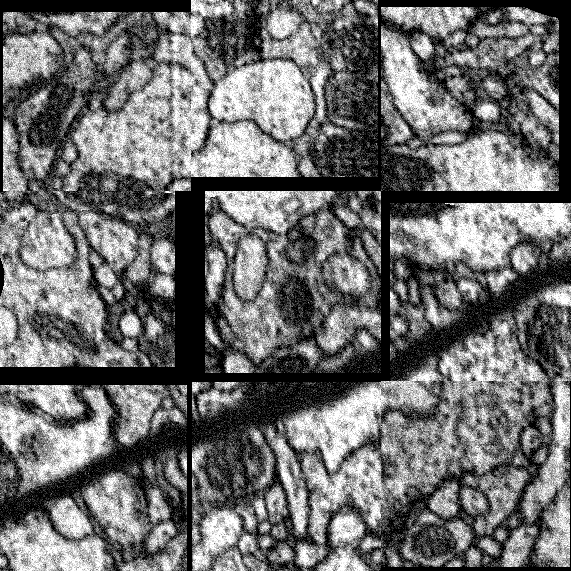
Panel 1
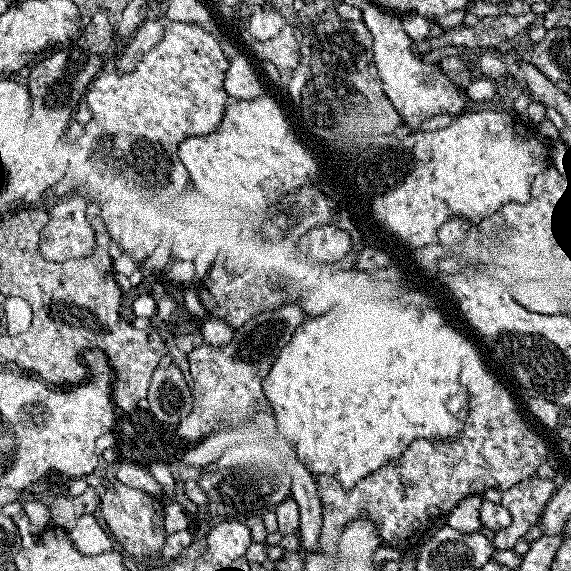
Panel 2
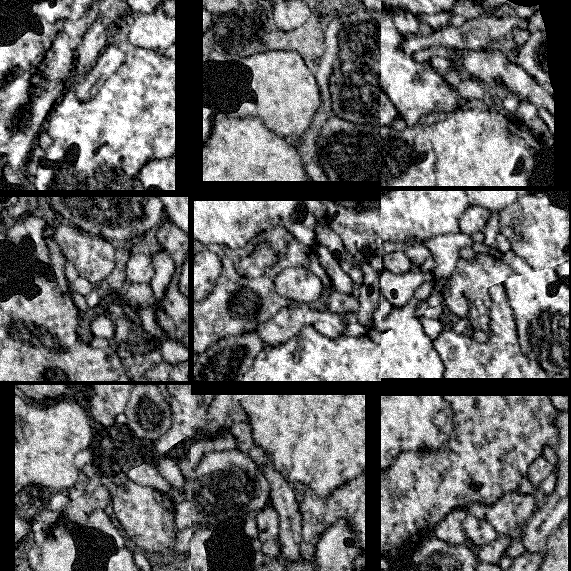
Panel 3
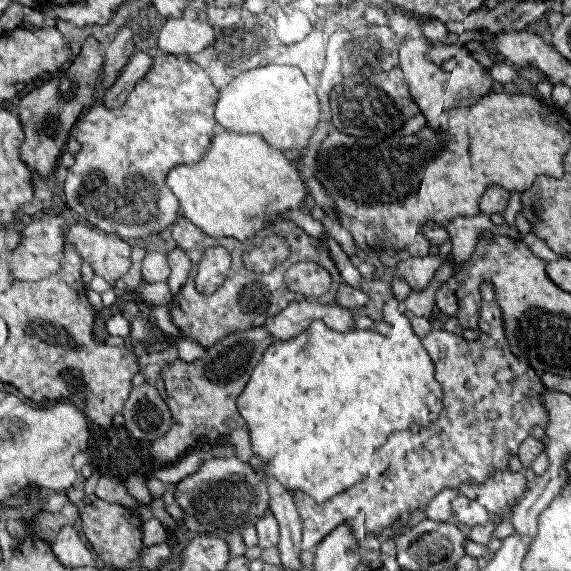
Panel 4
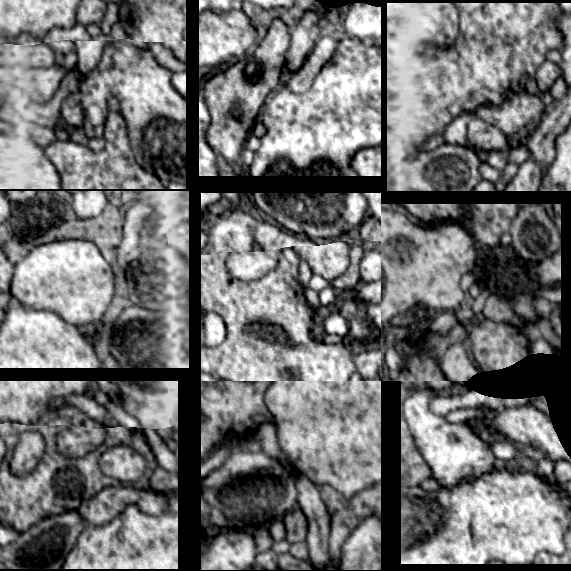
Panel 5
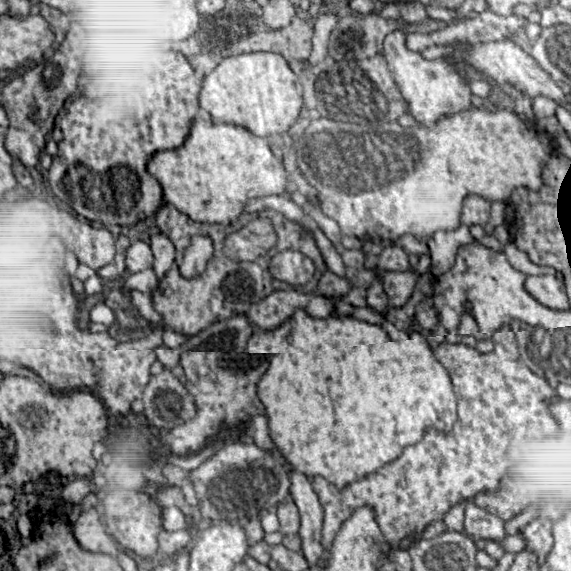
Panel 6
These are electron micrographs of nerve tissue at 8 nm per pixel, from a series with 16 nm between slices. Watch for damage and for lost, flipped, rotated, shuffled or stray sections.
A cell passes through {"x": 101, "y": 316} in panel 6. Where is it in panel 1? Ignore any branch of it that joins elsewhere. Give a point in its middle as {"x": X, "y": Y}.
{"x": 132, "y": 327}

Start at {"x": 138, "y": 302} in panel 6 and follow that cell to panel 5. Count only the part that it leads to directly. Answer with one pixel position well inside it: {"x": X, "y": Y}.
{"x": 380, "y": 316}

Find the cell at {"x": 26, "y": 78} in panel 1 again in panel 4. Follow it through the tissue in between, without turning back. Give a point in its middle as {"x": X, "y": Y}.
{"x": 0, "y": 74}

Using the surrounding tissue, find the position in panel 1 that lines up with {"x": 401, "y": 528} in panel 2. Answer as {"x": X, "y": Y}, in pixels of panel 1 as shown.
{"x": 383, "y": 509}

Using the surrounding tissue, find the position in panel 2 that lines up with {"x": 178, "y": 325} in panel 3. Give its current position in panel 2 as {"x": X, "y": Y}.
{"x": 220, "y": 304}

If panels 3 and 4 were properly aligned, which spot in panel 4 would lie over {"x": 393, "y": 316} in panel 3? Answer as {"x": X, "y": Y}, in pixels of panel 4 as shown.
{"x": 412, "y": 298}

